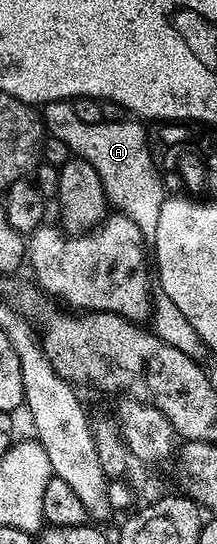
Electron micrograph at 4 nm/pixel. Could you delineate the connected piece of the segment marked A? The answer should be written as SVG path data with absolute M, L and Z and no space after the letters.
M69 100L44 103L43 121L52 137L63 140L69 151L87 160L87 164L99 172L108 205L135 220L146 240L152 240L155 228L159 228L159 212L163 212L167 193L162 171L157 170L157 162L149 151L151 138L147 130L141 127L144 125L137 120L83 124L83 120L75 116L75 108Z

